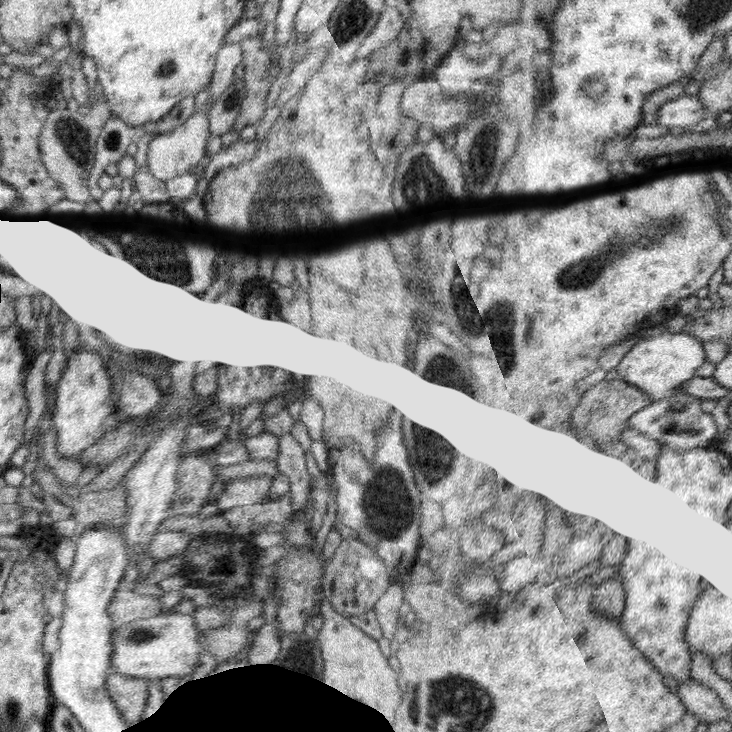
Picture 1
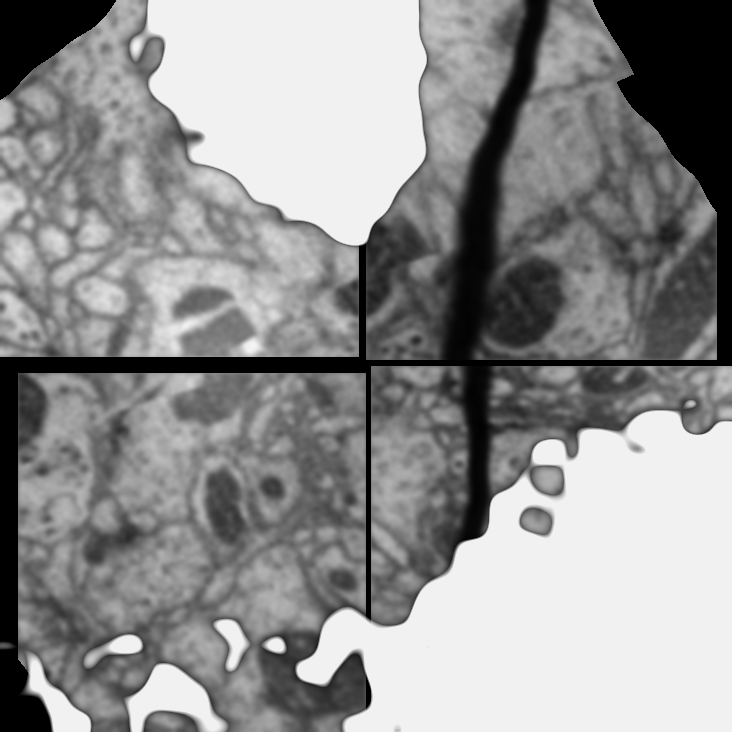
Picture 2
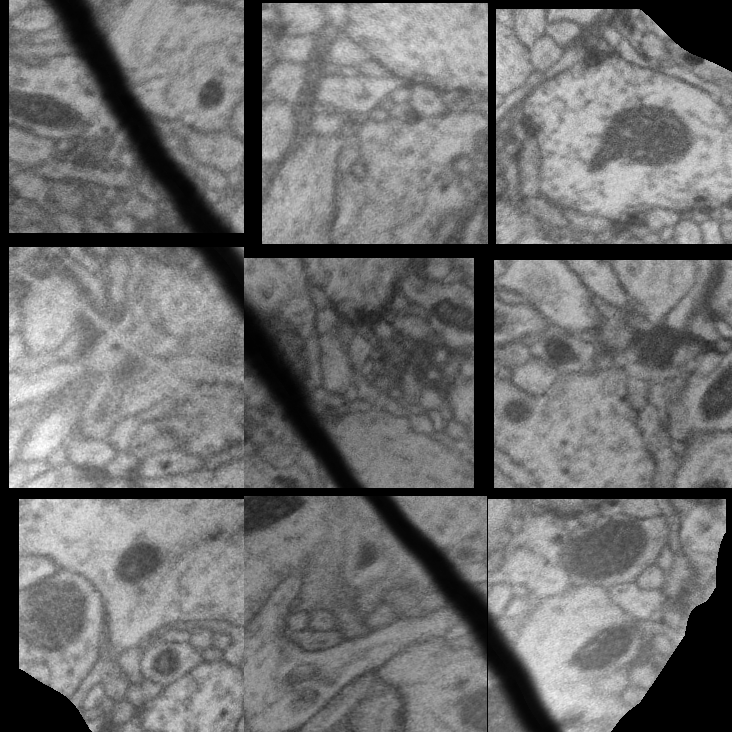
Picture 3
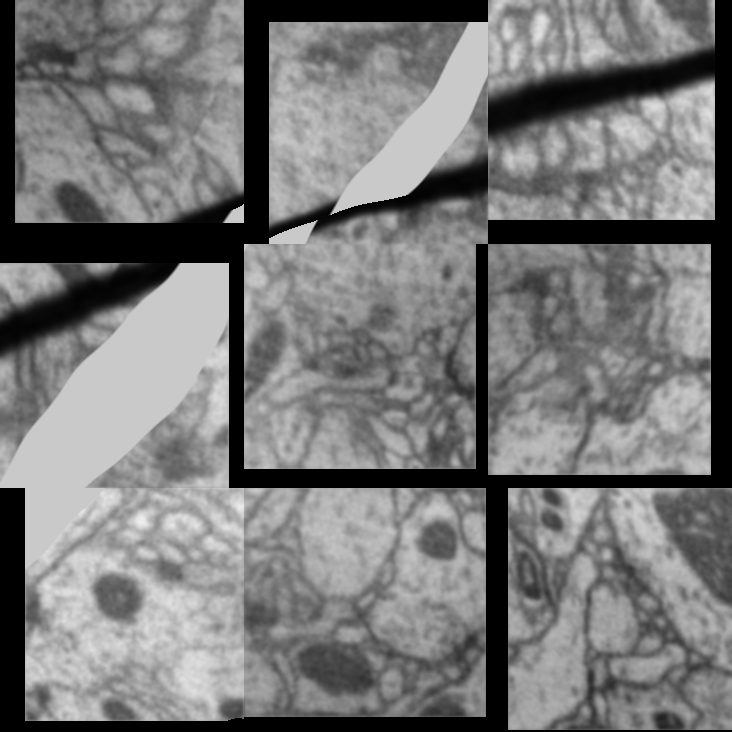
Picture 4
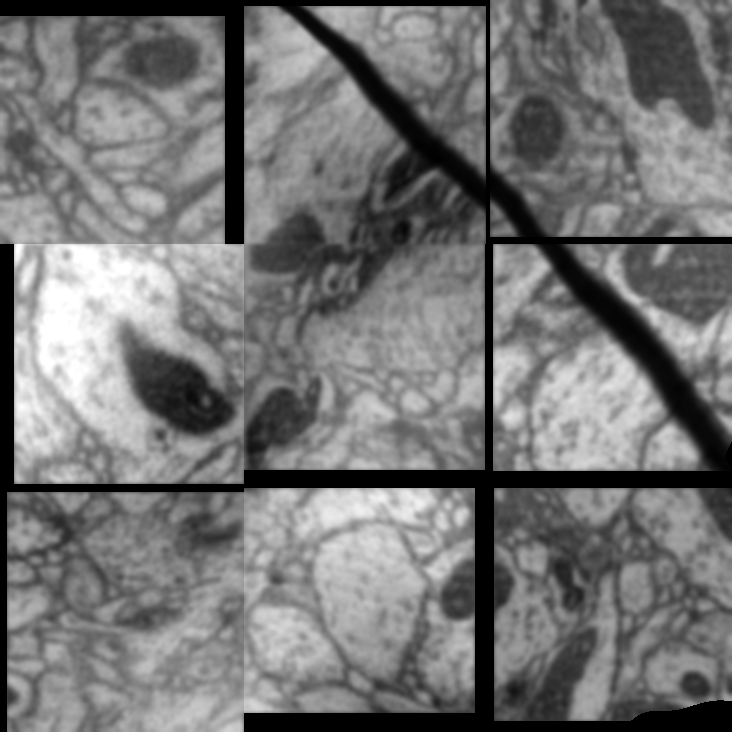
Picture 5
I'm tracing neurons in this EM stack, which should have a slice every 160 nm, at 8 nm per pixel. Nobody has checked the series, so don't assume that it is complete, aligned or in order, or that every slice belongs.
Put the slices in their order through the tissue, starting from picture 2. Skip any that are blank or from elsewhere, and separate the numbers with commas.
2, 5, 4, 3, 1

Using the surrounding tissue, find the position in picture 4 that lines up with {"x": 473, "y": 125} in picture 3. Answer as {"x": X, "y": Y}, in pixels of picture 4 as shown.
{"x": 630, "y": 343}

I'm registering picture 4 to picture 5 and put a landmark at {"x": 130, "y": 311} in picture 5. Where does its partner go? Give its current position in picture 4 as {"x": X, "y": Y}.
{"x": 110, "y": 216}

